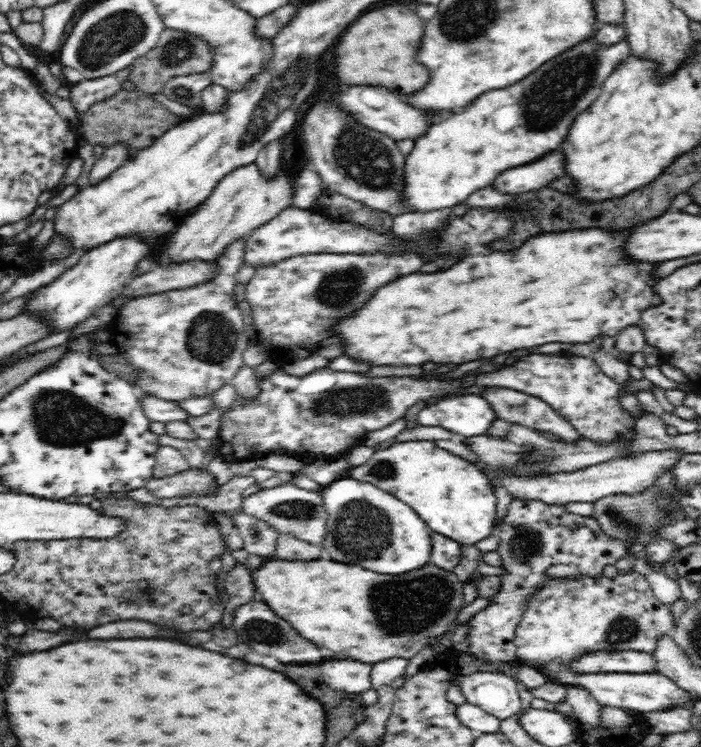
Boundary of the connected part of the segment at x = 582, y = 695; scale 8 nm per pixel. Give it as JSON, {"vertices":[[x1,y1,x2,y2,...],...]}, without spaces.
{"vertices":[[566,686,566,700,572,707,574,717,581,724,585,724,593,730,598,730,602,724,601,706,588,691,580,688]]}

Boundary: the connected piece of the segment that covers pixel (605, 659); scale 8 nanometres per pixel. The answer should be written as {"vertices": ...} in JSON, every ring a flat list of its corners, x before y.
{"vertices":[[654,651,588,652,566,669,580,673,636,673,658,672,658,659]]}

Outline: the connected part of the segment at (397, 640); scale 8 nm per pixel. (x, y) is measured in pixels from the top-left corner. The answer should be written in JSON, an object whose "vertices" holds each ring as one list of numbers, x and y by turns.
{"vertices":[[280,560,264,561,252,574,256,590,262,594,274,612,290,620,296,630,314,644,340,652,346,658,360,662,384,662,390,658,410,659,428,644,428,638,440,636,453,625,458,612,464,607,464,588,468,582,460,580,451,570,428,563,418,572,406,572,400,576,384,576,370,570,362,570,350,564,338,564,332,560]]}

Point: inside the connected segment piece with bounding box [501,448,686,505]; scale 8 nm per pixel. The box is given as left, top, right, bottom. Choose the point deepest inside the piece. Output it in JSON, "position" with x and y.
{"position":[628,475]}

